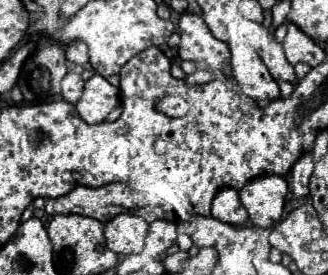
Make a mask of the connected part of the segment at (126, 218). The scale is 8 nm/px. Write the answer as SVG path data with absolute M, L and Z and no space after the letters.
M121 213L115 215L109 223L105 223L107 247L117 255L141 253L149 223L137 215Z

